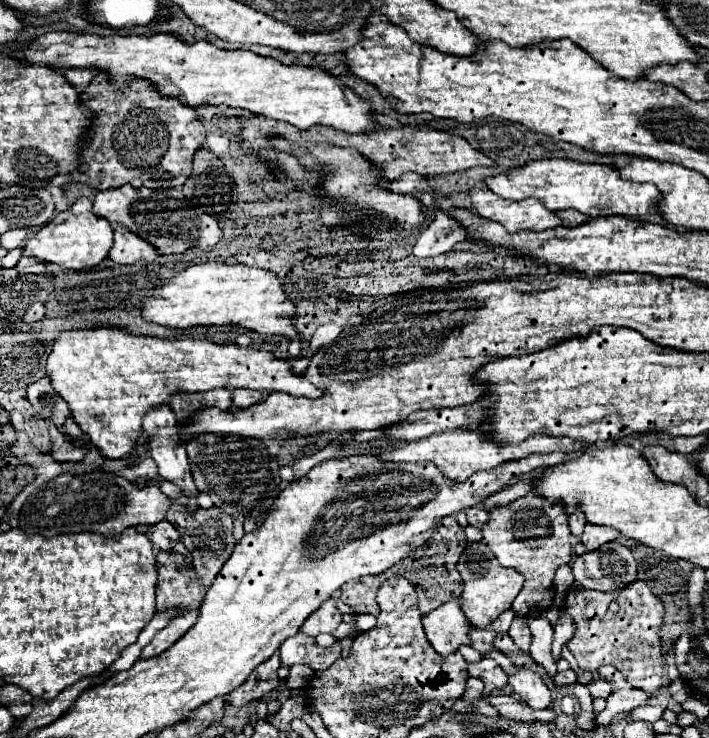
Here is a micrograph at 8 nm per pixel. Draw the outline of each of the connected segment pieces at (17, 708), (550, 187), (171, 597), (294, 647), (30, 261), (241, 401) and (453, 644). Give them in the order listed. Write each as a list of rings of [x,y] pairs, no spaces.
[[[12,702],[7,707],[15,718],[25,718],[33,709],[31,703],[23,702]]]
[[[574,160],[528,162],[522,168],[508,170],[506,174],[486,178],[486,186],[494,194],[498,194],[506,200],[536,198],[536,200],[542,200],[544,206],[552,212],[576,208],[578,212],[586,214],[588,218],[612,216],[612,214],[640,218],[640,216],[646,216],[652,208],[656,208],[658,202],[662,202],[660,190],[654,184],[640,184],[640,182],[624,180],[624,178],[620,178],[620,170],[616,166],[580,164]]]
[[[162,550],[158,552],[156,560],[160,570],[156,588],[156,610],[176,610],[178,616],[198,610],[206,586],[198,580],[194,566],[186,566],[186,556]]]
[[[298,632],[280,644],[278,654],[282,666],[306,664],[312,670],[326,670],[326,666],[330,666],[340,656],[340,644],[336,642],[330,648],[320,648],[312,636]]]
[[[24,256],[24,258],[20,258],[16,270],[22,272],[22,274],[32,274],[32,272],[34,272],[34,274],[44,274],[44,272],[46,272],[46,262],[36,260],[36,258],[32,258],[32,256]]]
[[[236,388],[232,390],[232,404],[238,406],[238,408],[246,408],[246,406],[252,406],[256,402],[262,400],[262,392],[256,392],[256,390],[244,390],[244,388]]]
[[[454,600],[444,602],[436,610],[428,612],[422,618],[422,624],[424,624],[428,642],[442,656],[452,654],[454,650],[458,650],[460,644],[470,644],[470,640],[468,640],[470,622],[464,616],[464,612],[460,610],[458,602],[454,602]]]

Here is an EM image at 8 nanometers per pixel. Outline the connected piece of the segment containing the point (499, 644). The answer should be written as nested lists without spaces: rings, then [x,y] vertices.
[[[498,634],[496,640],[494,640],[494,646],[498,650],[502,650],[502,652],[514,652],[514,650],[518,650],[518,646],[512,642],[512,638],[508,634]]]

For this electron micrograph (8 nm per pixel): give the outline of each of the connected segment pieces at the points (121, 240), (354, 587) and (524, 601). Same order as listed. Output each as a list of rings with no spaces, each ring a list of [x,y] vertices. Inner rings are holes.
[[[114,224],[114,246],[108,256],[118,264],[152,262],[158,256],[158,250],[138,234],[126,230],[122,224]]]
[[[368,576],[364,580],[348,582],[340,590],[340,600],[348,604],[356,614],[368,612],[376,616],[376,588],[378,588],[378,578]]]
[[[530,492],[506,506],[496,506],[490,510],[490,520],[482,526],[482,536],[502,566],[510,566],[526,578],[512,610],[522,618],[540,616],[552,604],[552,578],[556,568],[572,560],[568,514],[562,502],[550,502],[544,496]]]

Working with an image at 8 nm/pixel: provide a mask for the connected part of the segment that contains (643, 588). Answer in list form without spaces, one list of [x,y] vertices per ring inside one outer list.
[[[634,580],[622,590],[600,592],[574,588],[566,592],[564,612],[574,620],[574,634],[568,640],[568,650],[578,660],[584,672],[594,672],[604,664],[622,672],[632,688],[654,696],[664,682],[664,654],[660,632],[664,626],[664,604],[652,594],[644,580]]]

